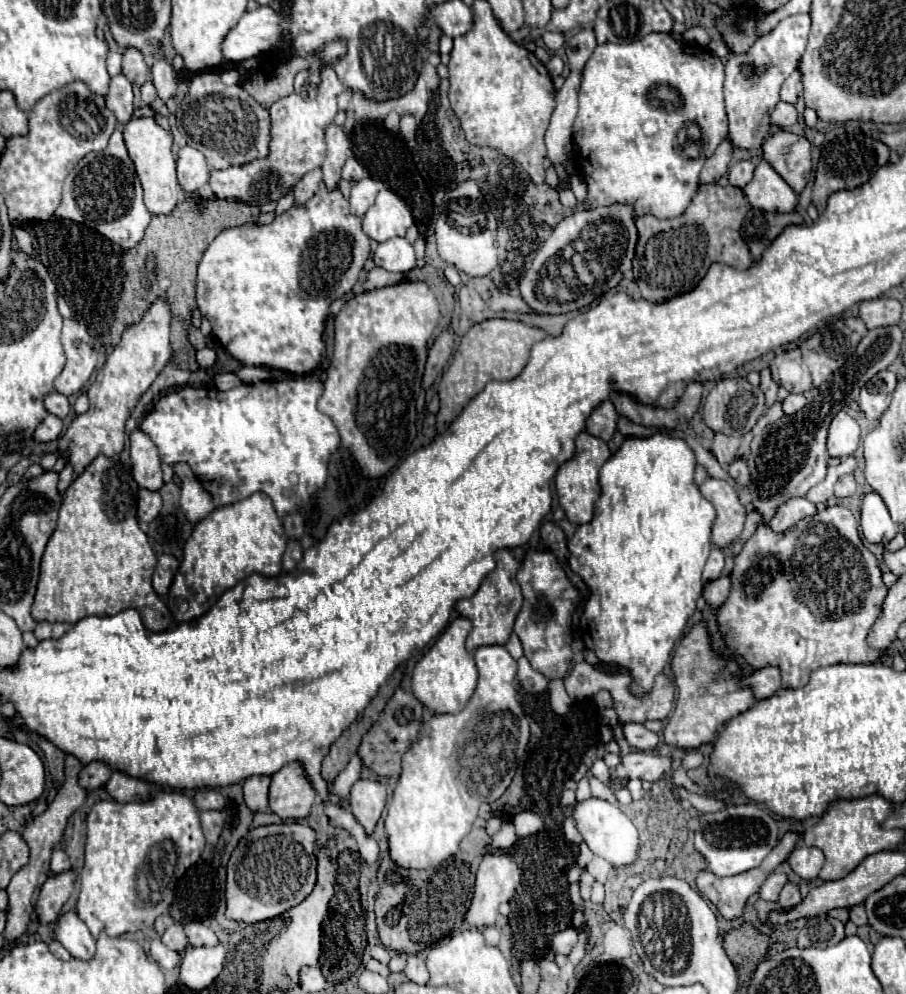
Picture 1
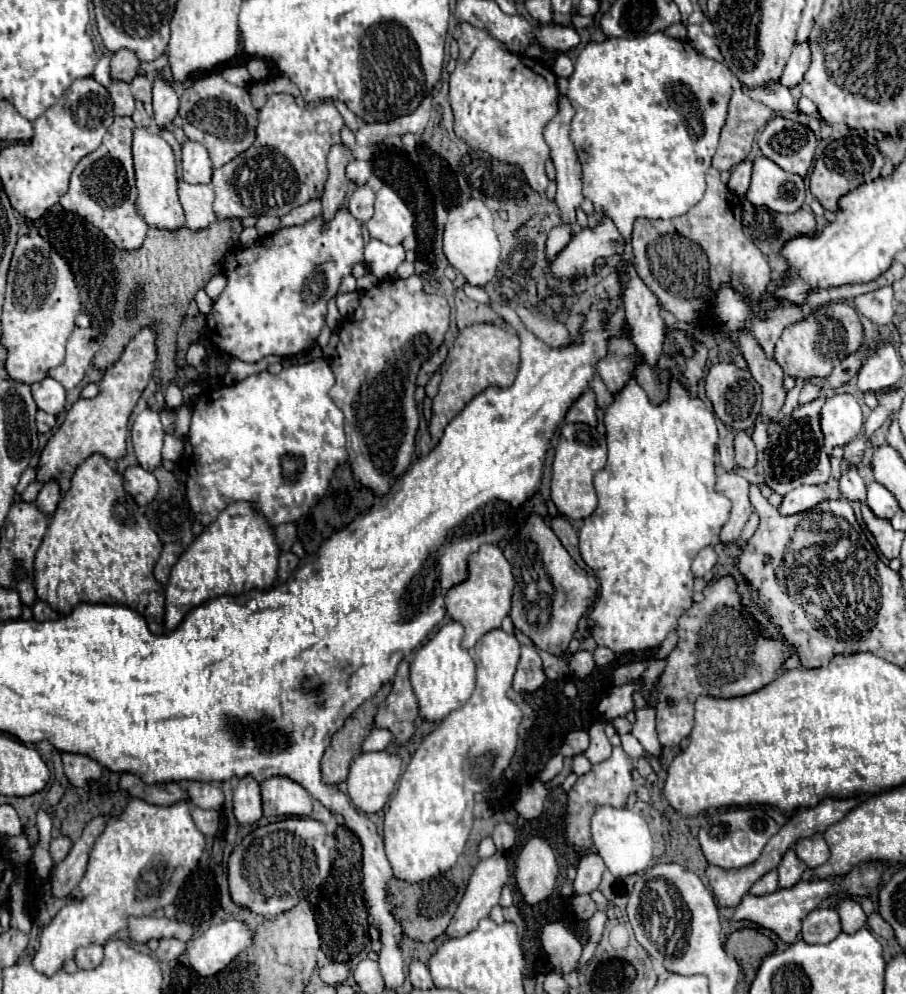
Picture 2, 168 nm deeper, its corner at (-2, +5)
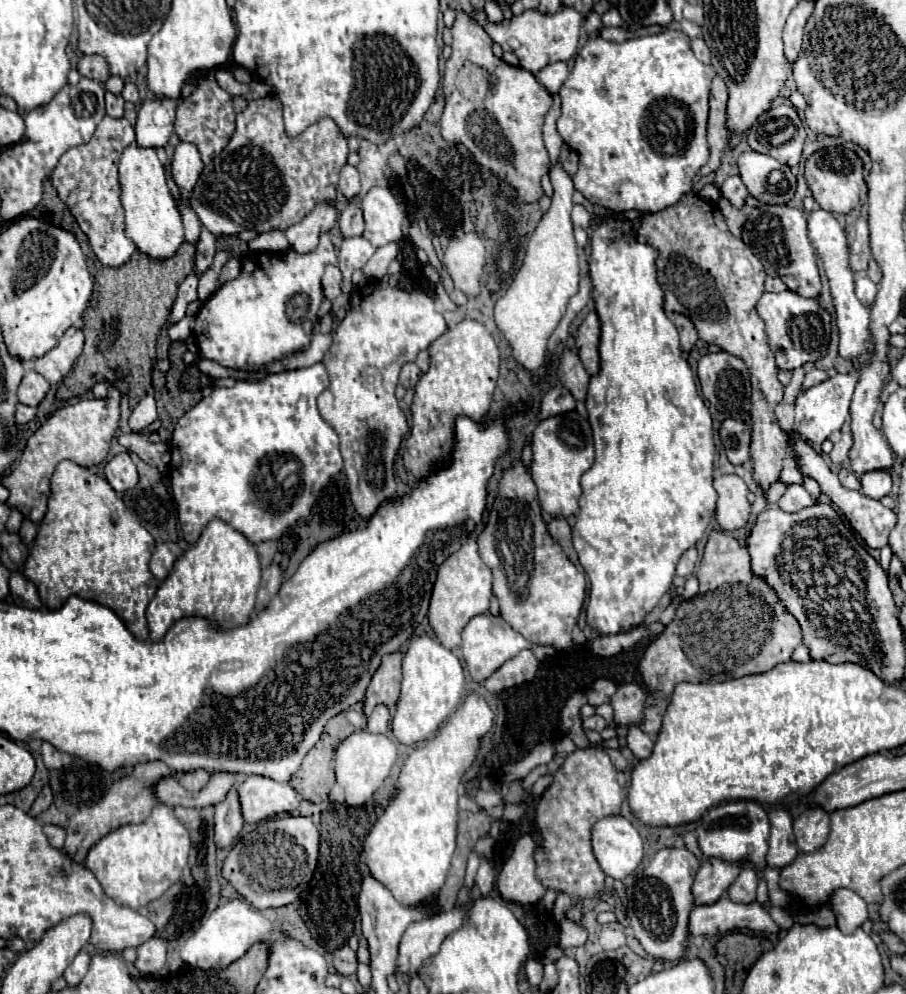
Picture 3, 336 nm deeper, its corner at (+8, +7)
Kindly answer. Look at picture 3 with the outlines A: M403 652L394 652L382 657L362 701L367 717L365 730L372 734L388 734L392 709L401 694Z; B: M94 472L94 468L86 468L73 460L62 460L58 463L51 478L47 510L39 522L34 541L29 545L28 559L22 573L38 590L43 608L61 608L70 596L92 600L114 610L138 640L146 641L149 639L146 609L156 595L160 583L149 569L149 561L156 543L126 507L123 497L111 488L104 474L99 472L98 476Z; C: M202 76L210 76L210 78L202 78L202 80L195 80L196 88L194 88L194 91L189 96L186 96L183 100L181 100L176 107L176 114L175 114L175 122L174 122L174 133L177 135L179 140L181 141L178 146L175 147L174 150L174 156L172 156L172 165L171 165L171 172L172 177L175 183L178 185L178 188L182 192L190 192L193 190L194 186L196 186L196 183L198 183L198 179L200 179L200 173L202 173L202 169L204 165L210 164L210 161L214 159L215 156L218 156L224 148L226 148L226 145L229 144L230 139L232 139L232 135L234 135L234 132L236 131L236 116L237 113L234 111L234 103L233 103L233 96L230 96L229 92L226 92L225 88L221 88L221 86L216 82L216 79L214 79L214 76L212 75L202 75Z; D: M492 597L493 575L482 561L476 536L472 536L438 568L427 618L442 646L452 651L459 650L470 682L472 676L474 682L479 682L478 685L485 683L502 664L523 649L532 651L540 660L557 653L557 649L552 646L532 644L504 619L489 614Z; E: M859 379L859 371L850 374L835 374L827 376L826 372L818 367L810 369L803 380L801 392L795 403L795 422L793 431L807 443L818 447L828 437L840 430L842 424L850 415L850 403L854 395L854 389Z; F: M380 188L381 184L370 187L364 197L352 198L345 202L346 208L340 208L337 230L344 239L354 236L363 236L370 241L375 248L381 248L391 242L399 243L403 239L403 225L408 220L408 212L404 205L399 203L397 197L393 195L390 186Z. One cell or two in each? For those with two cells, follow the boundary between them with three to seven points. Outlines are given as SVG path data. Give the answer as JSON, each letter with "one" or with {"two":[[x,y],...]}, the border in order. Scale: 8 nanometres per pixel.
{"A":{"two":[[391,710],[387,706],[379,704],[369,717]]},"B":"one","C":{"two":[[181,142],[190,141],[205,164]]},"D":{"two":[[488,613],[476,615],[463,628],[460,635],[461,643],[459,650]]},"E":{"two":[[828,377],[814,385],[801,391]]},"F":{"two":[[360,200],[358,202],[364,222],[361,235]]}}

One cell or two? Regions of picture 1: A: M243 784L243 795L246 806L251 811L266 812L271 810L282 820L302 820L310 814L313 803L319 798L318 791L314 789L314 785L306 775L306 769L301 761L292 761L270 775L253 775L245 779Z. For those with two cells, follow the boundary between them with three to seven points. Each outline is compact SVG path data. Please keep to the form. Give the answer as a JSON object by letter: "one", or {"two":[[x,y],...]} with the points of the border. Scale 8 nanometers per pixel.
{"A":{"two":[[272,776],[268,789],[268,809]]}}

